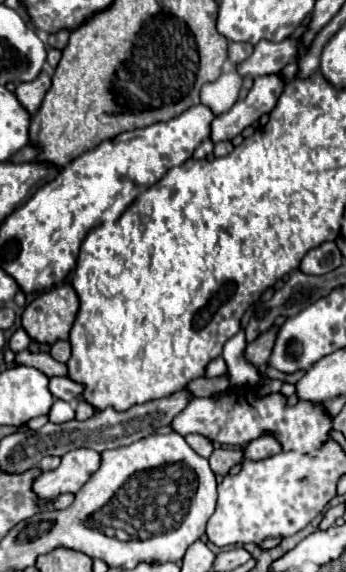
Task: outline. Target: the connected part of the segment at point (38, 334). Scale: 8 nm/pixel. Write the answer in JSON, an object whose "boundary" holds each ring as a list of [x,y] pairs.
{"boundary":[[[58,284],[34,298],[22,314],[22,328],[36,342],[66,340],[78,312],[78,294],[70,284]]]}

